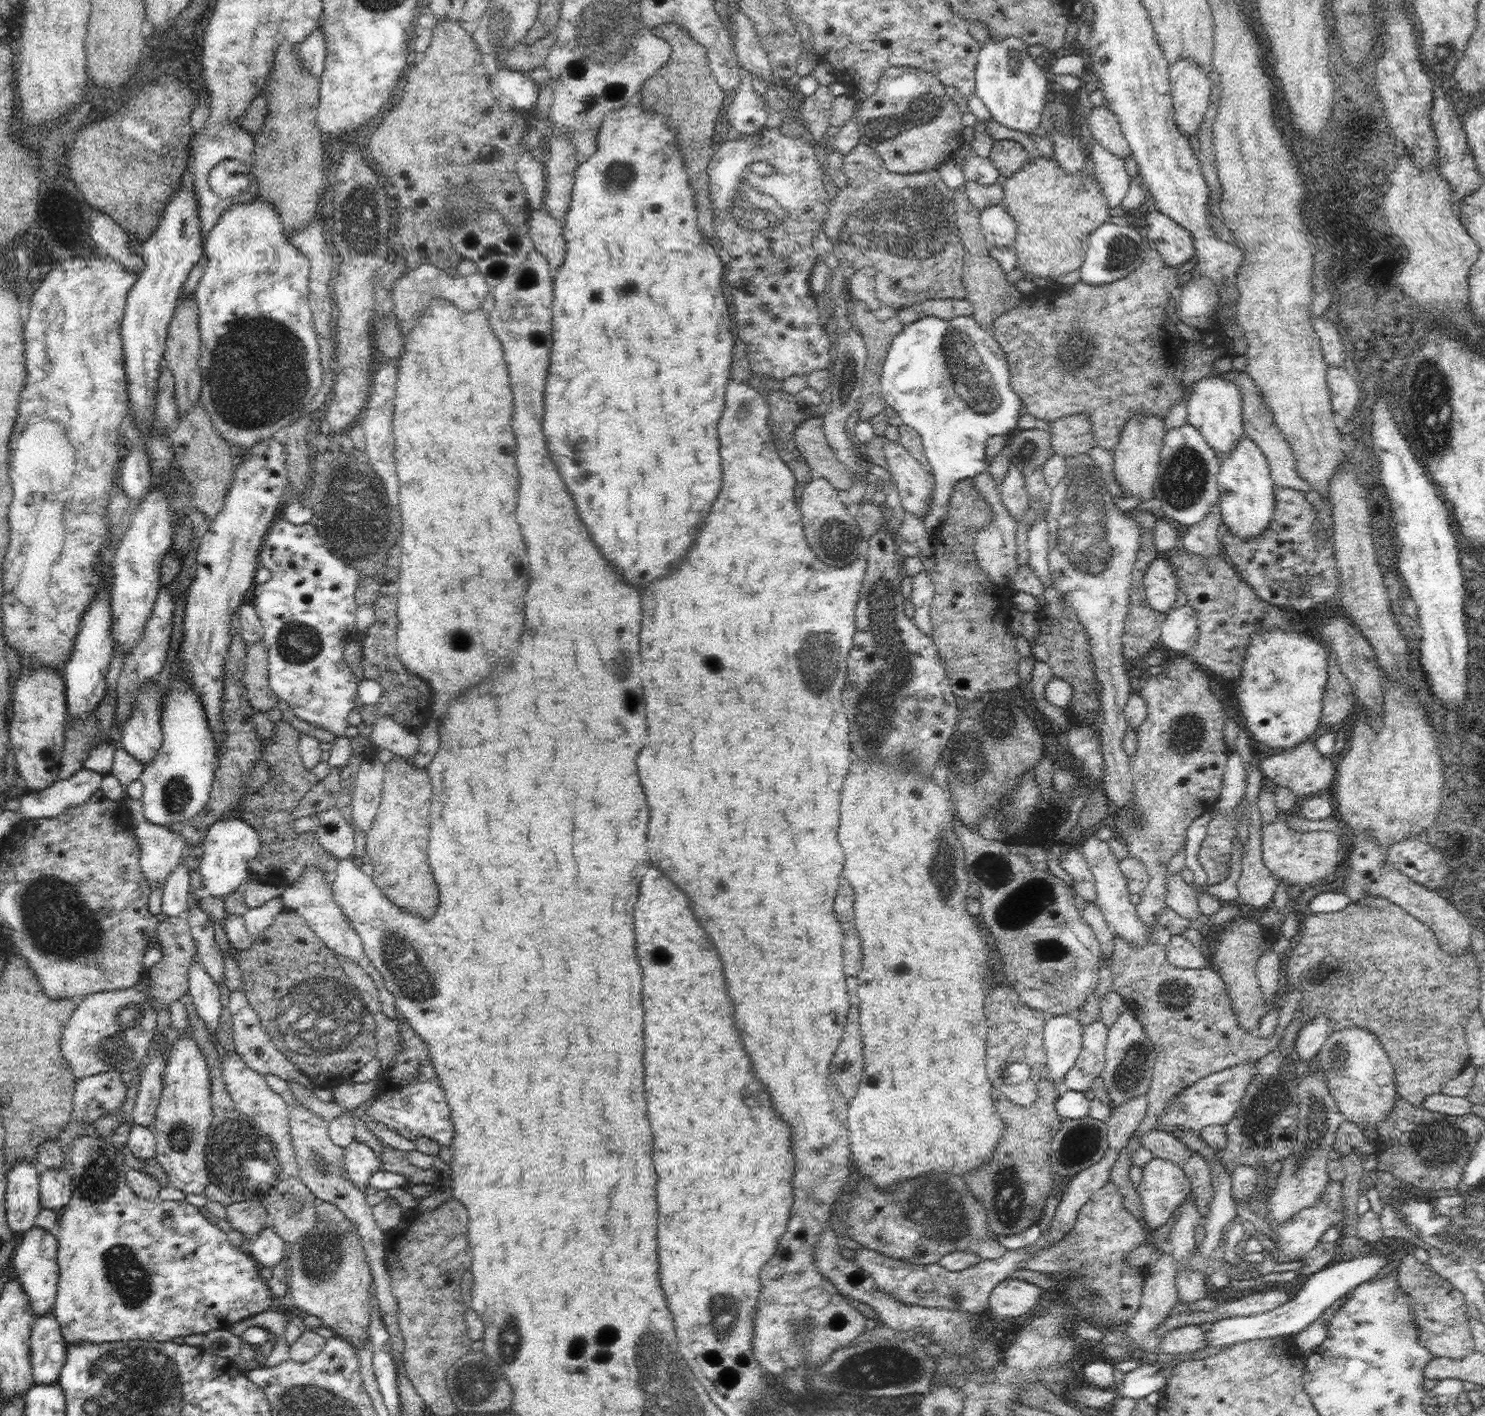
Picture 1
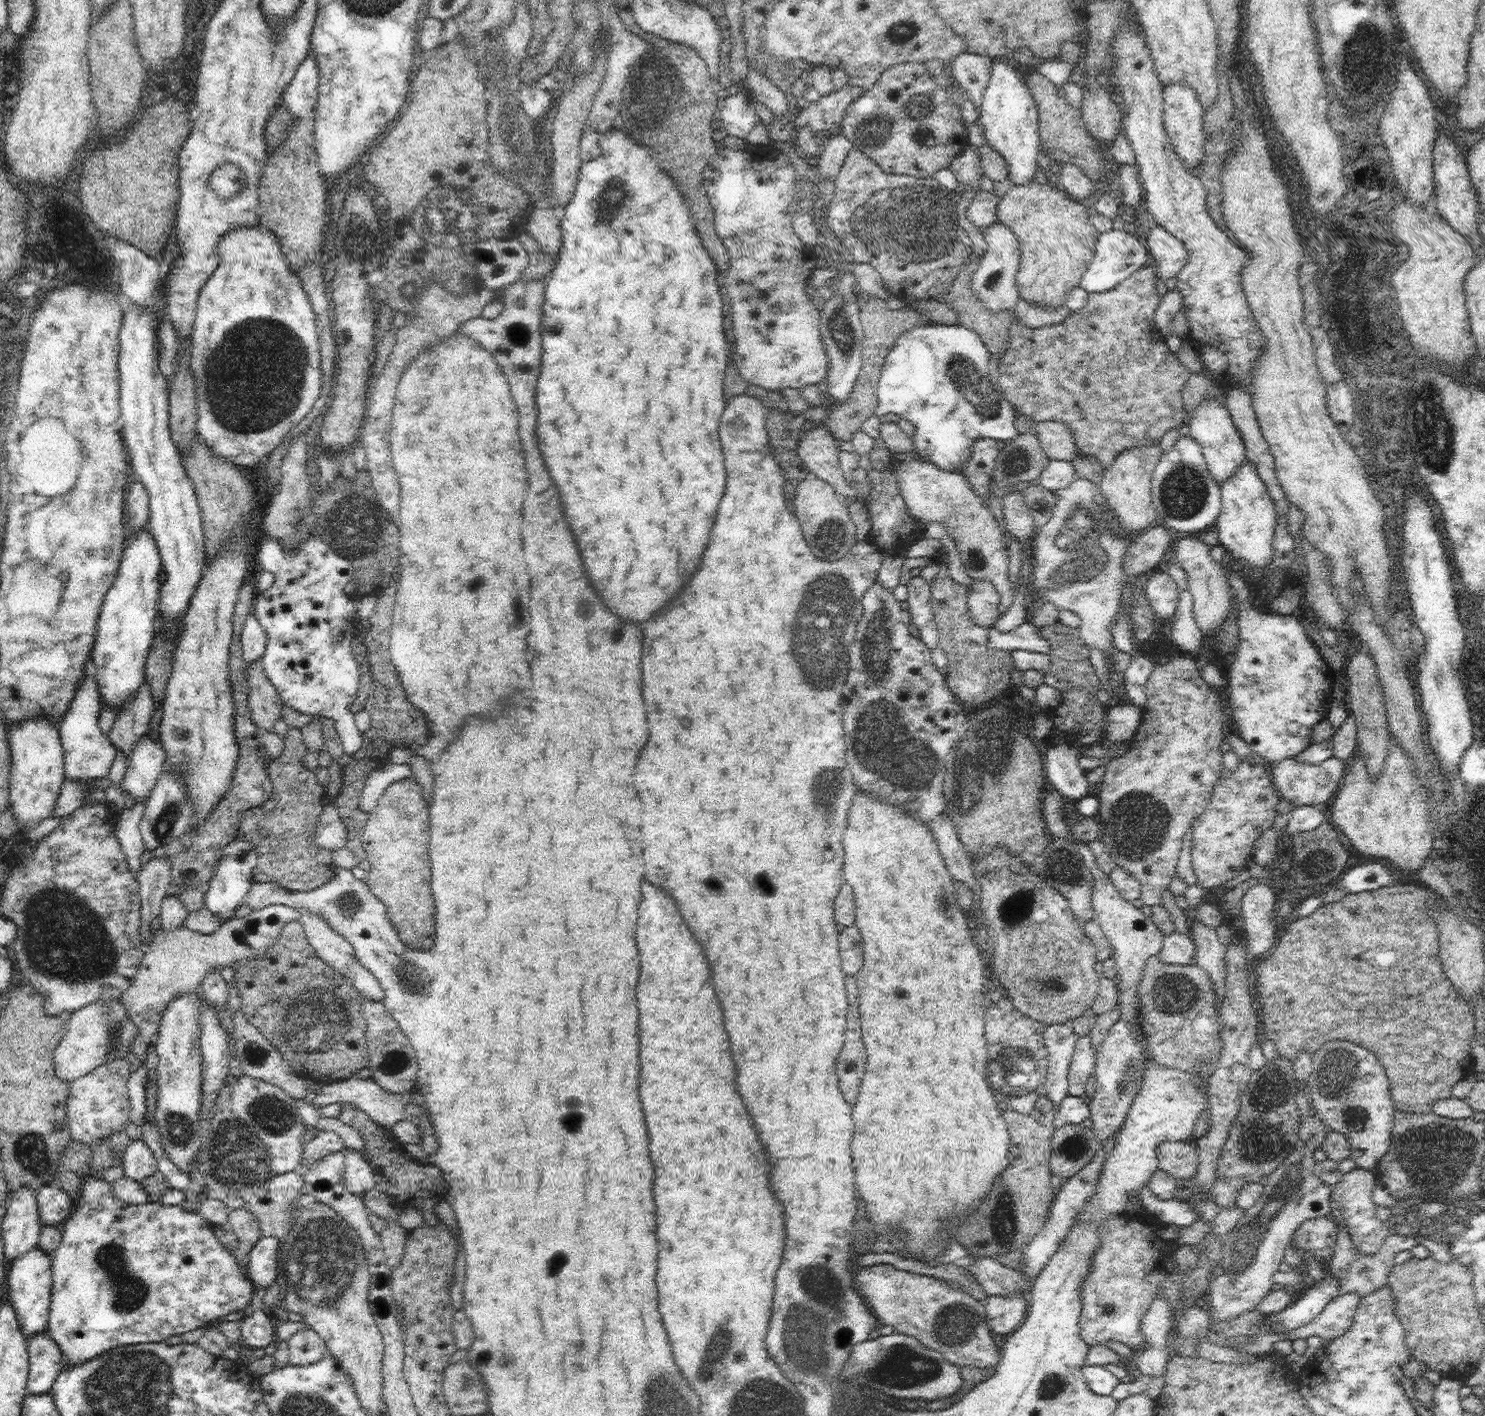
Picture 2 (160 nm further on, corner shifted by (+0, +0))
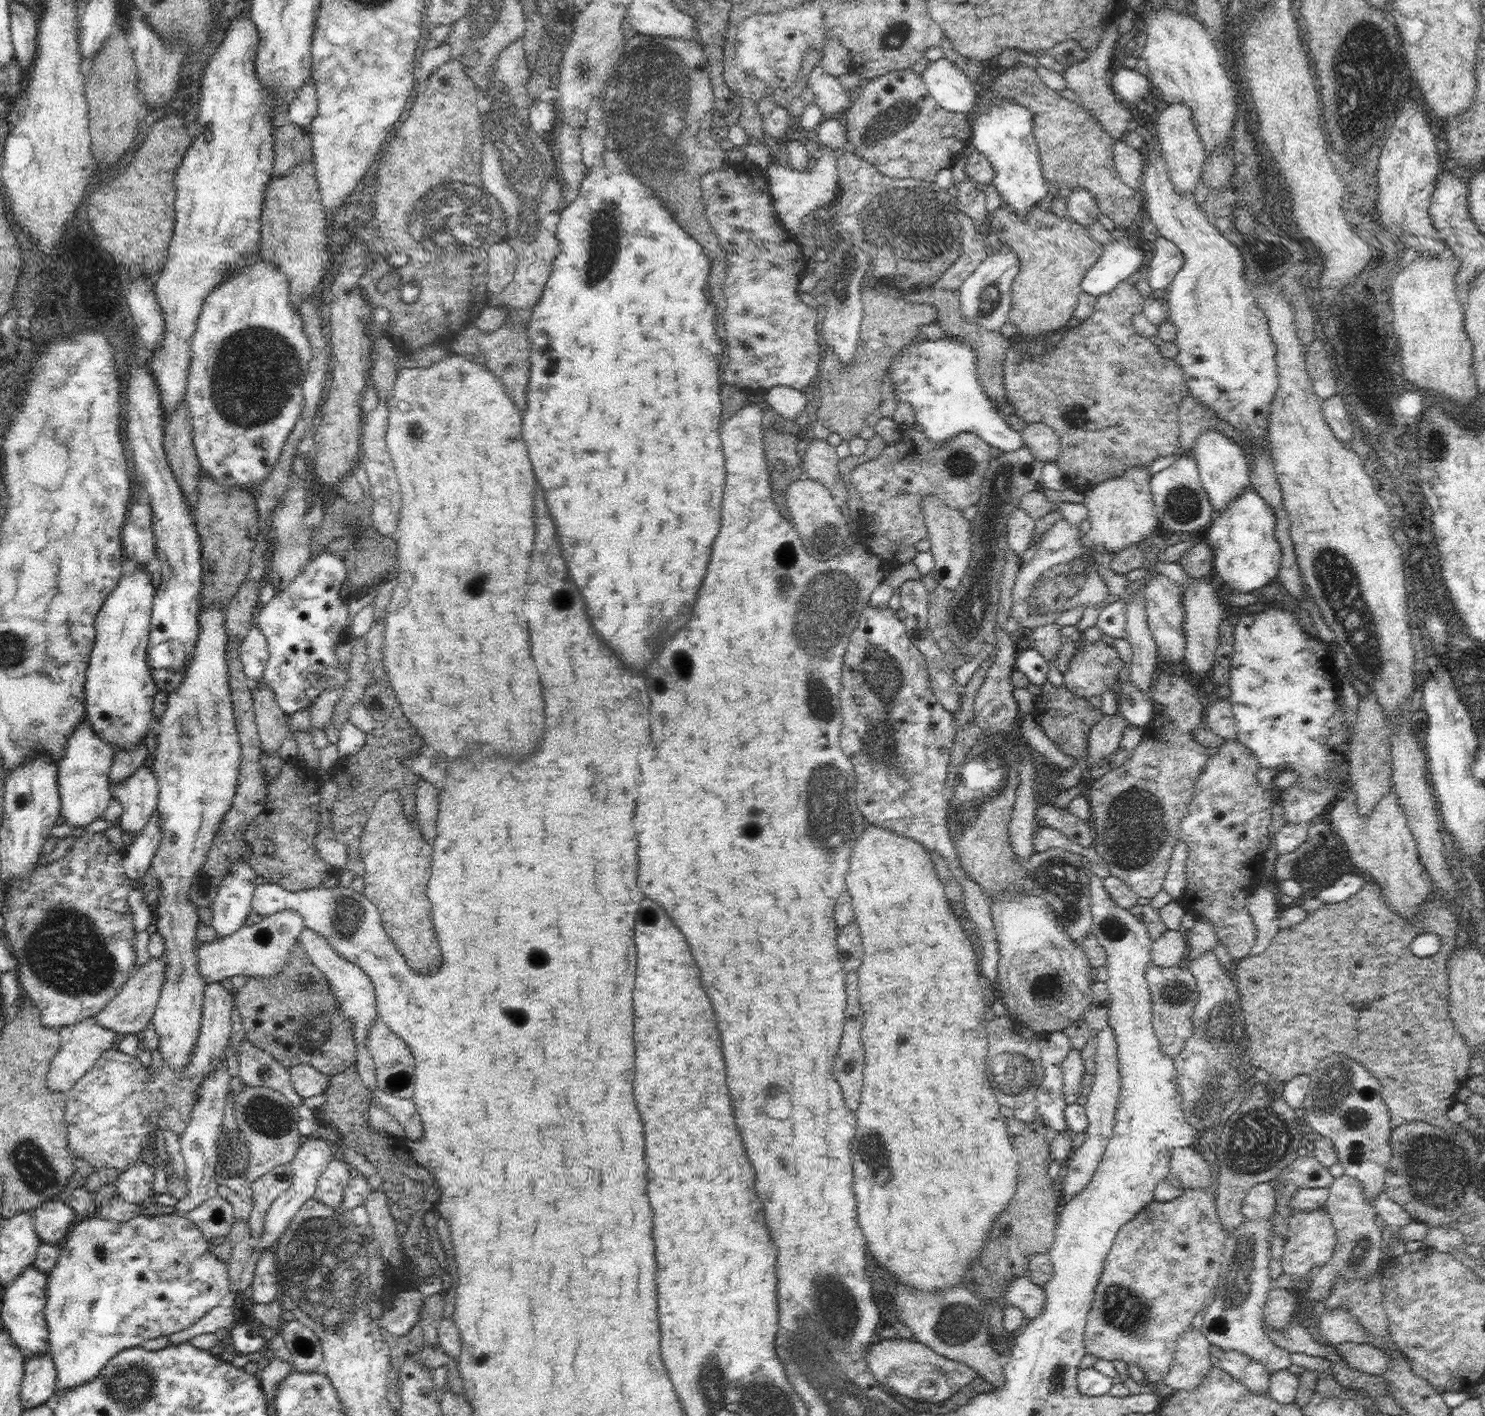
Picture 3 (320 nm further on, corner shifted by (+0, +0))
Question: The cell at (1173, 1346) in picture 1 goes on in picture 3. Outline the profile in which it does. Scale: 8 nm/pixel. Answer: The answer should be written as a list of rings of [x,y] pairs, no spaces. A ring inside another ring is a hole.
[[[1223,1350],[1223,1357],[1215,1360],[1220,1369],[1237,1378],[1254,1394],[1269,1390],[1271,1372],[1258,1360],[1252,1360],[1248,1354],[1237,1350]]]

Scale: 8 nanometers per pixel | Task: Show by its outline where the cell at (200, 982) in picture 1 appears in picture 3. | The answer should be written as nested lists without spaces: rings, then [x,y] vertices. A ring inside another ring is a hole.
[[[226,1061],[213,1068],[213,1072],[202,1081],[200,1091],[197,1092],[198,1098],[190,1122],[186,1130],[179,1136],[180,1152],[187,1172],[188,1195],[175,1205],[175,1212],[178,1216],[186,1216],[187,1213],[200,1206],[205,1200],[218,1196],[218,1184],[215,1179],[218,1172],[215,1168],[220,1158],[222,1158],[222,1154],[232,1154],[233,1156],[233,1149],[232,1152],[220,1152],[217,1145],[222,1144],[222,1142],[230,1142],[230,1138],[225,1134],[223,1128],[223,1118],[225,1115],[225,1098],[229,1092],[231,1079]]]

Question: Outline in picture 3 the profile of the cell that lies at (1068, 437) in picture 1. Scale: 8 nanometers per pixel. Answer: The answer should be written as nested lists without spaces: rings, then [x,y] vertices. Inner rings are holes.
[[[1042,423],[1027,424],[1021,431],[1023,444],[1030,449],[1031,455],[1041,461],[1054,461],[1060,454],[1061,444],[1060,436],[1054,432],[1049,426]]]

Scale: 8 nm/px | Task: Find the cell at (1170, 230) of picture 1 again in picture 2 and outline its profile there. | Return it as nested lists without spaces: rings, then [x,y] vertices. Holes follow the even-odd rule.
[[[1159,224],[1152,228],[1150,234],[1142,238],[1150,254],[1154,256],[1155,274],[1160,280],[1174,278],[1188,262],[1189,252],[1183,242]]]

